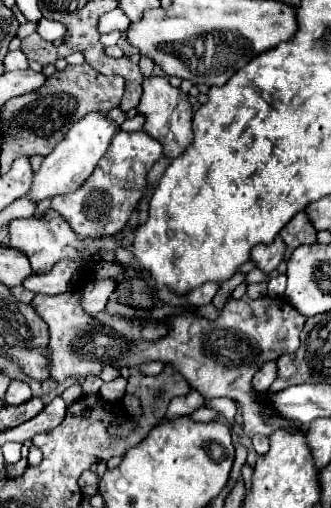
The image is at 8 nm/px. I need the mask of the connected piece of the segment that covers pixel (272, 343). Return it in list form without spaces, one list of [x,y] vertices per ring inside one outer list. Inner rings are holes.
[[[65,292],[57,296],[37,294],[31,306],[49,324],[49,346],[53,350],[49,358],[51,378],[57,382],[65,382],[67,378],[75,376],[97,376],[105,364],[113,368],[127,368],[151,360],[161,360],[163,364],[171,362],[193,386],[193,390],[201,392],[205,398],[233,398],[245,416],[243,432],[249,438],[255,434],[271,436],[273,430],[279,428],[299,430],[301,426],[299,422],[281,418],[281,414],[269,406],[267,394],[255,392],[251,384],[253,374],[267,360],[295,352],[299,346],[299,334],[307,318],[299,310],[293,310],[285,298],[263,296],[259,300],[251,300],[249,296],[243,296],[241,300],[229,300],[217,320],[205,320],[195,314],[173,316],[169,318],[171,332],[157,342],[145,342],[137,322],[109,316],[107,312],[101,312],[99,320],[87,316],[79,308],[79,292]]]

